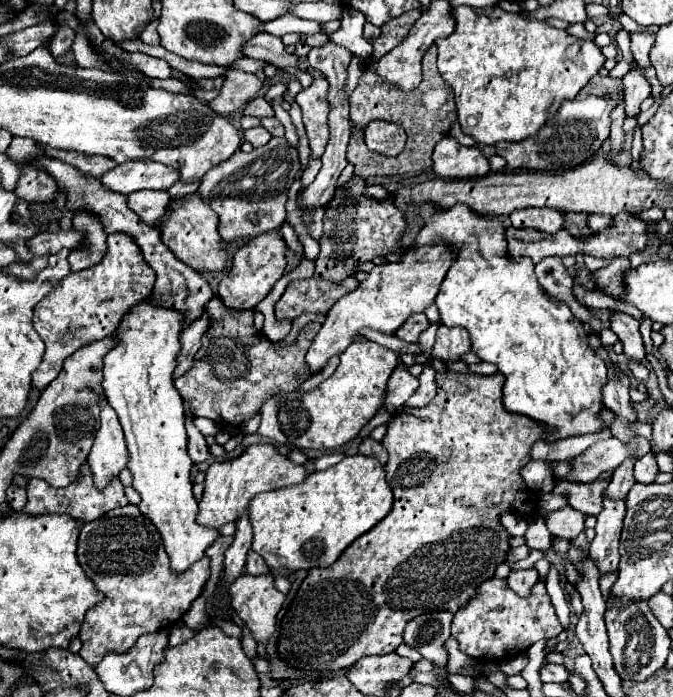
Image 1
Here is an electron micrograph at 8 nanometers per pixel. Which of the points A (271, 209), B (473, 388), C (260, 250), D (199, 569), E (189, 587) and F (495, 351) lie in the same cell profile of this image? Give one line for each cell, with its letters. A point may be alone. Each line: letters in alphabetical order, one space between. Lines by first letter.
A
B
C
D E
F

